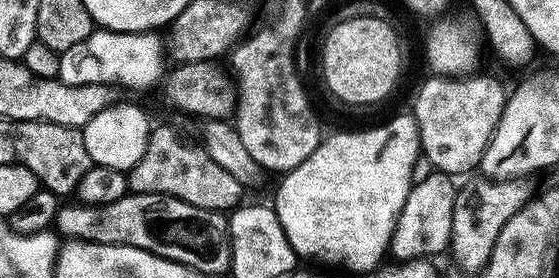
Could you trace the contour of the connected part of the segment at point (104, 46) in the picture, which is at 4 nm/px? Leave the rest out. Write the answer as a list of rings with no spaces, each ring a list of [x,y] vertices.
[[[97,28],[85,41],[74,43],[74,47],[60,54],[59,80],[71,85],[102,83],[113,87],[125,85],[128,89],[148,89],[166,73],[166,45],[160,42],[160,36],[156,31],[115,33],[109,29]]]

